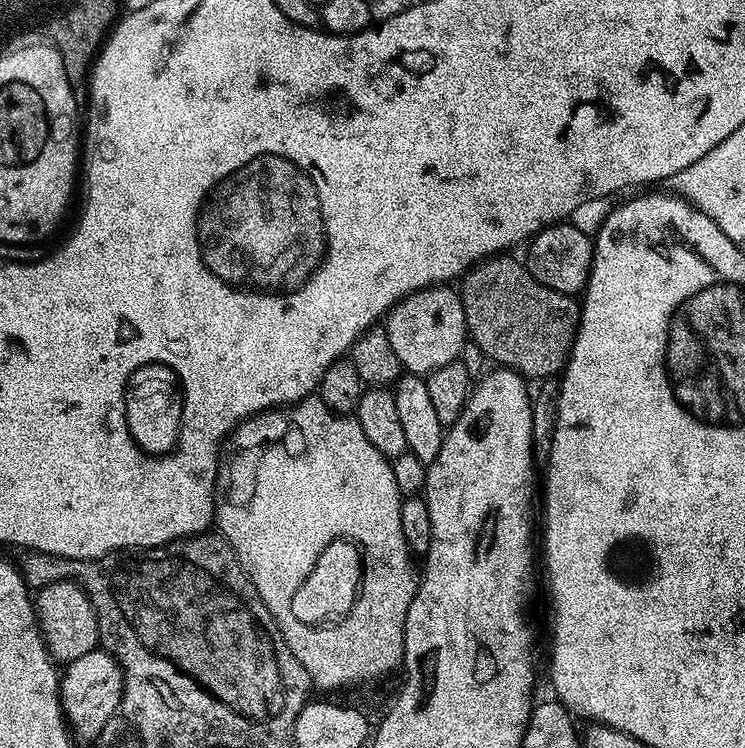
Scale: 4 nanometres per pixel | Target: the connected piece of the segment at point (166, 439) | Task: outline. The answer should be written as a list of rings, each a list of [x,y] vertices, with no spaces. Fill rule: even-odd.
[[[147,364],[132,373],[125,389],[124,408],[128,432],[149,455],[165,455],[175,449],[180,436],[183,397],[176,373],[164,364]]]

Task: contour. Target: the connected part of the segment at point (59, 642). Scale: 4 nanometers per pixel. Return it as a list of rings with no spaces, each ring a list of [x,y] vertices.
[[[59,580],[47,584],[35,593],[34,603],[36,618],[40,621],[40,633],[44,635],[44,644],[48,647],[53,661],[67,666],[74,662],[74,658],[82,658],[82,654],[97,651],[100,631],[96,611],[90,598],[76,581]]]

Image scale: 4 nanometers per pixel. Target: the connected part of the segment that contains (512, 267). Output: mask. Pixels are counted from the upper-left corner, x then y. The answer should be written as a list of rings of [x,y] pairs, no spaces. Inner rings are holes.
[[[512,254],[490,256],[480,261],[475,268],[468,269],[461,279],[458,291],[463,304],[467,335],[481,348],[489,361],[497,360],[497,365],[511,368],[525,378],[548,378],[563,369],[572,350],[576,327],[580,325],[580,304],[573,295],[540,285],[538,280],[528,273],[525,263],[521,259],[516,260]]]

